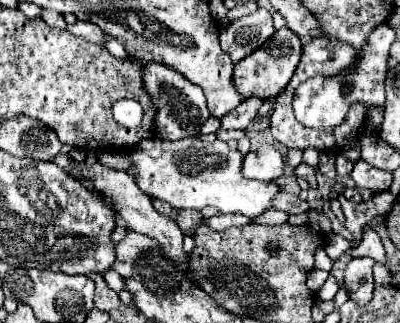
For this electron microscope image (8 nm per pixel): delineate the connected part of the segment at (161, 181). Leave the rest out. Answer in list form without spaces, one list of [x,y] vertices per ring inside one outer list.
[[[148,137],[130,151],[130,159],[136,169],[136,185],[152,199],[166,201],[174,209],[200,211],[206,205],[214,205],[220,209],[220,213],[242,213],[248,217],[258,217],[272,207],[272,197],[280,191],[280,187],[274,183],[244,179],[240,175],[240,151],[230,149],[220,139],[206,143],[200,137],[184,137],[182,141]]]

